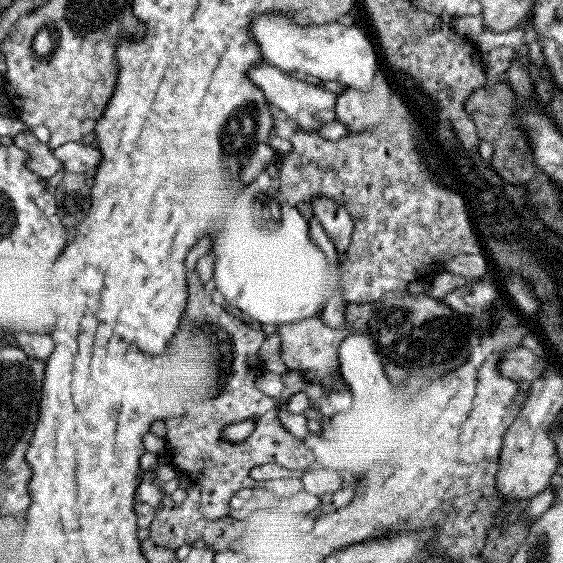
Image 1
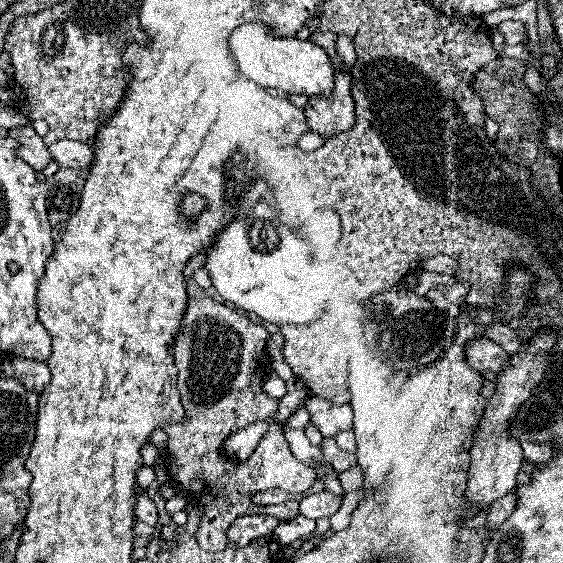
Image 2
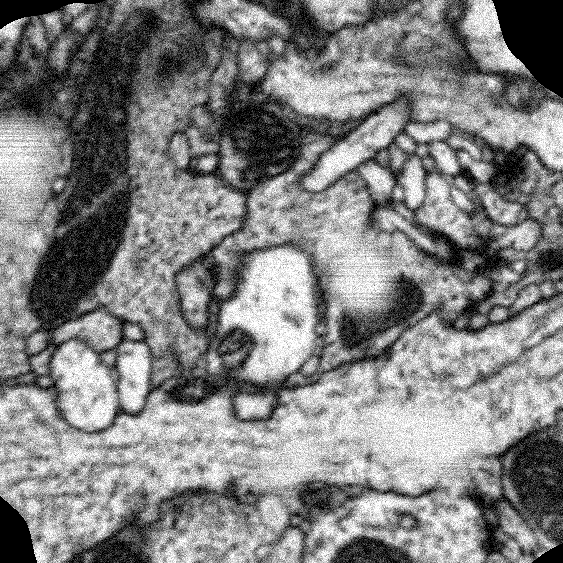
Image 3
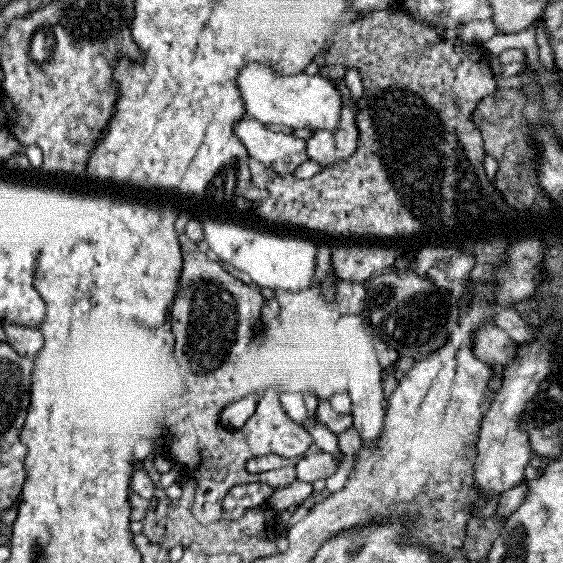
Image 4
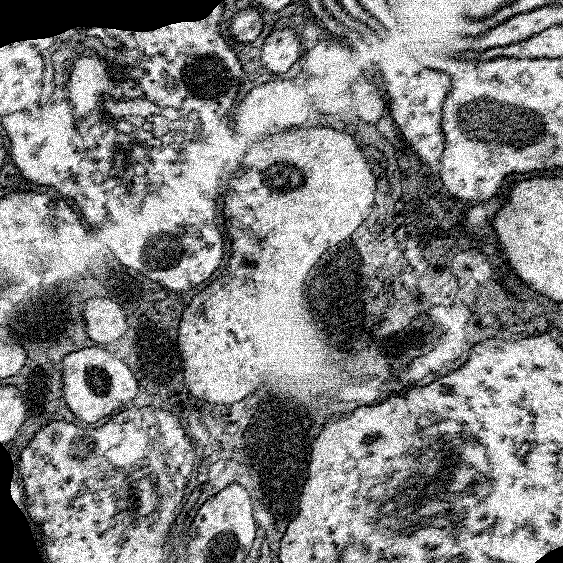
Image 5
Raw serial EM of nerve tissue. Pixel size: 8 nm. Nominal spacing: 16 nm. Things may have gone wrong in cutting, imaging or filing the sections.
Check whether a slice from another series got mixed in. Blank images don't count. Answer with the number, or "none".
5

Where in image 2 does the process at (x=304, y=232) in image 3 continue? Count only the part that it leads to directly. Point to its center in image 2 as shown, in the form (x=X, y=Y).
(x=318, y=352)

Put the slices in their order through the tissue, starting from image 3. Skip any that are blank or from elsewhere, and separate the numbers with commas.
3, 2, 4, 1

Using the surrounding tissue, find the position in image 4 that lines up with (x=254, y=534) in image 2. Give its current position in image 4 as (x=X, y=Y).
(x=249, y=503)

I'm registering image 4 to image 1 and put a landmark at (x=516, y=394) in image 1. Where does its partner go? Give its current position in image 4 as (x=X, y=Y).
(x=490, y=379)

